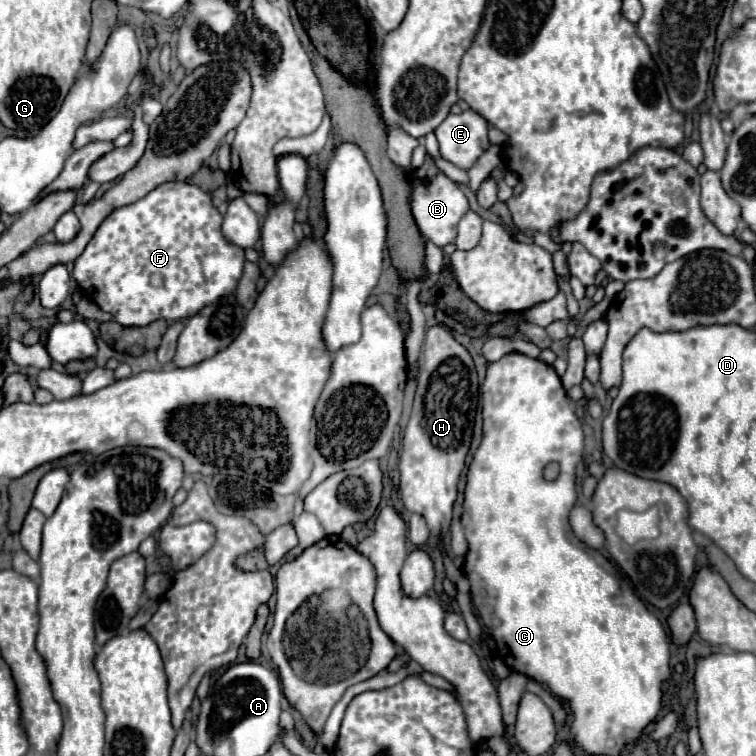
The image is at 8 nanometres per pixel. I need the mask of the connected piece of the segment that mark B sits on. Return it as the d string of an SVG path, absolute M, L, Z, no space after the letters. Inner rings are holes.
M427 156L423 166L413 170L411 178L413 178L413 182L411 182L411 212L413 212L413 218L415 218L421 234L437 246L445 246L445 244L453 242L455 232L457 232L457 222L469 210L469 202L467 202L465 194L459 190L459 186L455 182L451 182L447 178L445 172L441 172L437 168L437 164L431 156Z

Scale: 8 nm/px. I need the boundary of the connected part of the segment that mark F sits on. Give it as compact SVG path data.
M167 182L167 184L161 184L157 186L153 192L149 192L145 198L129 204L129 206L123 206L123 208L117 208L113 210L105 220L103 224L97 228L95 236L91 238L91 242L87 244L85 252L75 260L75 268L73 268L73 278L77 280L83 296L87 296L89 300L93 300L103 312L109 312L115 322L119 322L121 326L149 326L151 322L163 318L163 320L185 320L185 318L191 318L193 314L197 314L201 308L217 302L221 296L227 296L231 292L235 292L235 286L241 278L241 272L243 272L243 262L245 262L245 256L243 256L243 248L239 246L233 246L229 244L223 234L221 234L221 222L223 222L223 216L219 214L219 210L213 206L211 202L211 194L203 192L199 186L193 186L189 182Z

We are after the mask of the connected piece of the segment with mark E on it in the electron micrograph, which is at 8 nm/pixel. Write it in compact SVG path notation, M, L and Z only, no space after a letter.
M475 110L449 114L435 130L443 158L463 170L469 170L489 148L487 126L489 124Z

